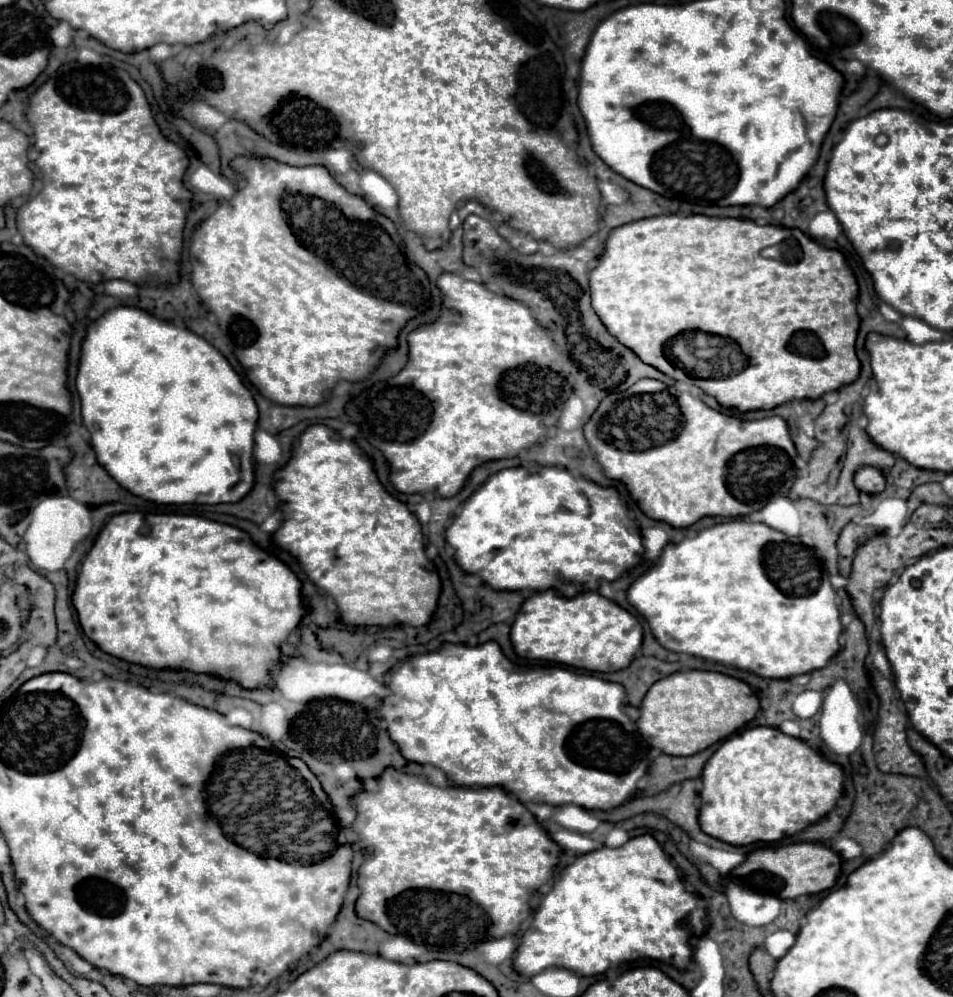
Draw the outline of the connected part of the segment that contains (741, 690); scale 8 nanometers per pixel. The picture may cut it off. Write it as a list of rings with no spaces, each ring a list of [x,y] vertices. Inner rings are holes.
[[[690,669],[662,677],[648,689],[642,699],[636,725],[652,749],[660,749],[674,757],[686,757],[726,739],[736,729],[752,721],[758,709],[758,697],[744,681],[722,673]]]

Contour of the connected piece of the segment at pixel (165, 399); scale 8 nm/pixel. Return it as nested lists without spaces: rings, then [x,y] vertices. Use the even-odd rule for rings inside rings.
[[[124,305],[114,307],[86,327],[86,335],[80,345],[76,391],[80,397],[82,423],[90,431],[90,443],[96,453],[96,459],[100,461],[100,465],[104,465],[104,469],[110,473],[110,477],[116,483],[124,485],[124,489],[128,489],[132,495],[142,497],[146,501],[160,503],[160,505],[182,505],[182,503],[216,505],[216,503],[236,503],[252,489],[252,483],[254,483],[252,447],[254,447],[254,429],[256,429],[256,421],[258,421],[256,403],[254,403],[250,391],[242,385],[236,371],[224,359],[224,355],[218,349],[214,349],[200,335],[196,335],[188,329],[180,329],[168,321],[162,321],[138,307],[124,307]]]

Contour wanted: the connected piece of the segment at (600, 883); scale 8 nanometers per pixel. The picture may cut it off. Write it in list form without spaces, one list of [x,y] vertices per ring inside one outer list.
[[[640,835],[618,849],[600,847],[580,855],[560,871],[552,889],[542,895],[530,927],[520,935],[514,971],[532,977],[548,967],[564,967],[580,977],[590,977],[604,973],[608,967],[616,967],[616,963],[644,957],[670,963],[676,969],[686,969],[692,959],[688,941],[694,935],[702,935],[706,929],[702,915],[704,911],[696,905],[696,895],[682,887],[678,869],[668,861],[668,855],[664,855],[658,841],[652,835]]]

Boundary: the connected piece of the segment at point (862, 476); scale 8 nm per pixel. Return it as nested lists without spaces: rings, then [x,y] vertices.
[[[860,467],[854,475],[854,485],[864,493],[874,495],[874,493],[884,491],[886,479],[884,479],[882,471],[876,469],[876,467]]]

